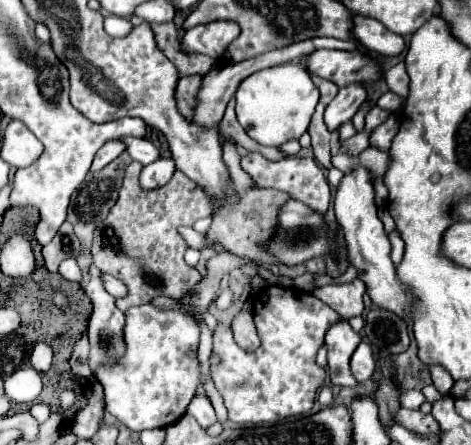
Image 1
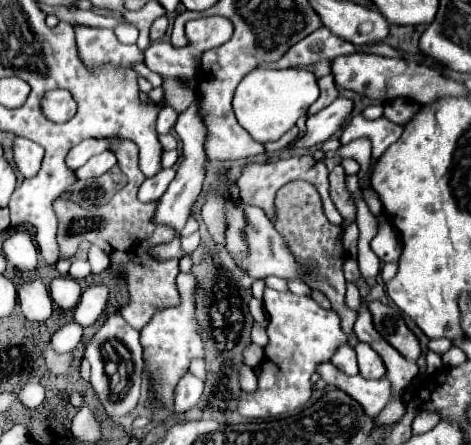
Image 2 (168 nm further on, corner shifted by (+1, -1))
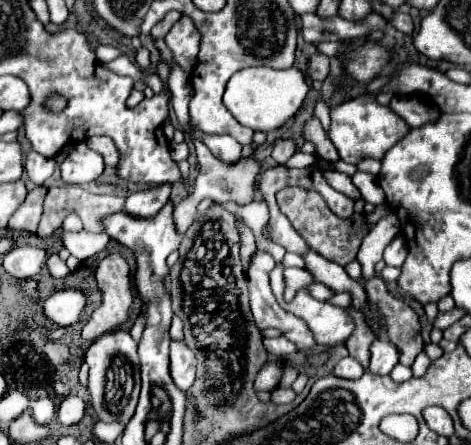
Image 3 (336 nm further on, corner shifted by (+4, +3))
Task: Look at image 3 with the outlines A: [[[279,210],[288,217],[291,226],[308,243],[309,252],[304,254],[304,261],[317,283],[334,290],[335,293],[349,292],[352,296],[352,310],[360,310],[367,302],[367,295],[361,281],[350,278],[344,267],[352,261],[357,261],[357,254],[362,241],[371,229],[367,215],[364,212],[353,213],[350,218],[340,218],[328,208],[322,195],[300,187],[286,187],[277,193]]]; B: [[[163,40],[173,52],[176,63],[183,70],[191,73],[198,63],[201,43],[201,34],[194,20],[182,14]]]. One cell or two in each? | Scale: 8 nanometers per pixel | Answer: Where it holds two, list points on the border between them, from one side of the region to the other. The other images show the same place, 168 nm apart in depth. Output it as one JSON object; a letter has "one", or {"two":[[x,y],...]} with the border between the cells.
{"A":{"two":[[309,249],[319,253],[326,259],[335,261],[343,267]]},"B":"one"}

